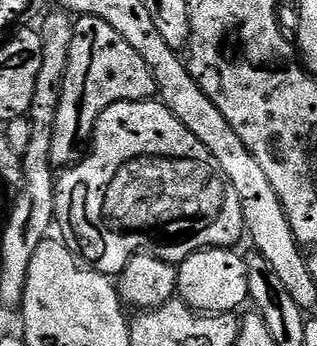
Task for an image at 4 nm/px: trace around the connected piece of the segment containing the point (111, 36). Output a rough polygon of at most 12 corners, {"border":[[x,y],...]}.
{"border":[[80,17],[53,166],[84,160],[98,119],[155,98],[146,59],[110,23]]}

